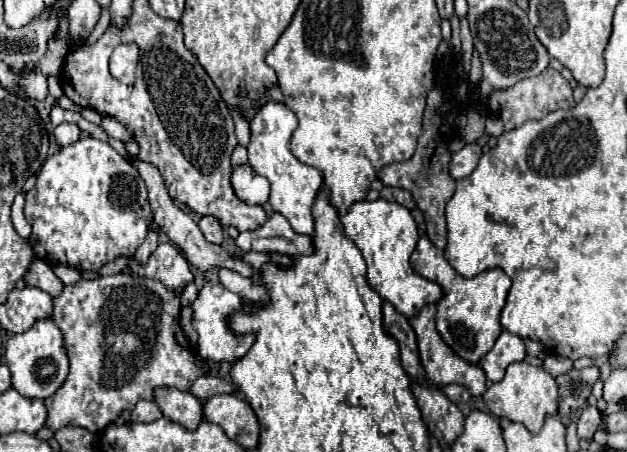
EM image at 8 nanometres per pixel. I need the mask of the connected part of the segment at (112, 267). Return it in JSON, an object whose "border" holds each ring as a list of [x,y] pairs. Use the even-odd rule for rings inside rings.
{"border":[[[119,257],[119,259],[111,261],[111,263],[107,263],[107,265],[99,271],[99,275],[113,275],[113,273],[121,273],[127,265],[129,265],[129,259],[127,259],[127,257]]]}

